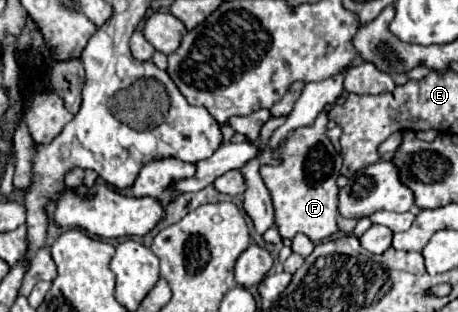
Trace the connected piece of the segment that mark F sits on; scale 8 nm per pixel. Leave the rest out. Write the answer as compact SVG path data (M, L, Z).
M326 112L318 114L316 122L308 128L294 130L278 150L278 164L260 166L260 176L270 190L276 228L282 238L294 238L298 232L306 234L312 242L320 242L338 232L336 210L338 210L338 186L336 180L342 168L342 156L336 152L326 136Z

